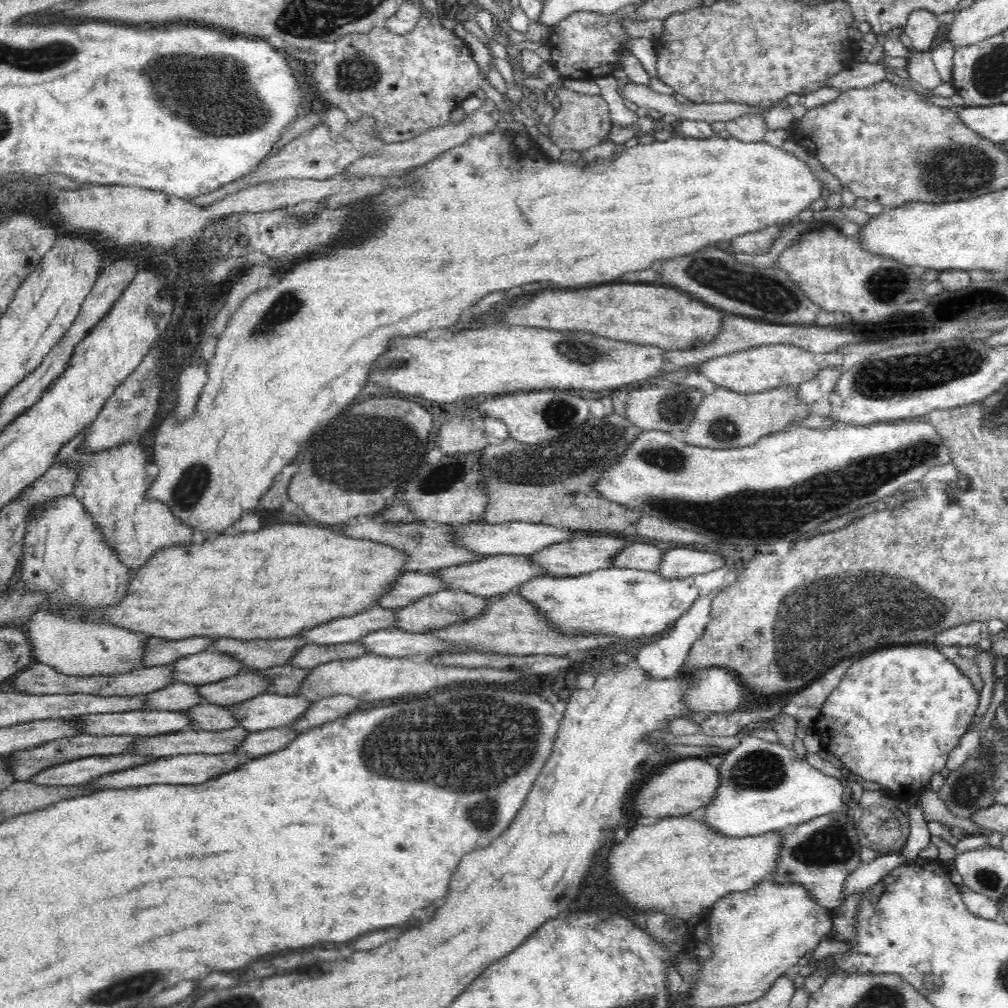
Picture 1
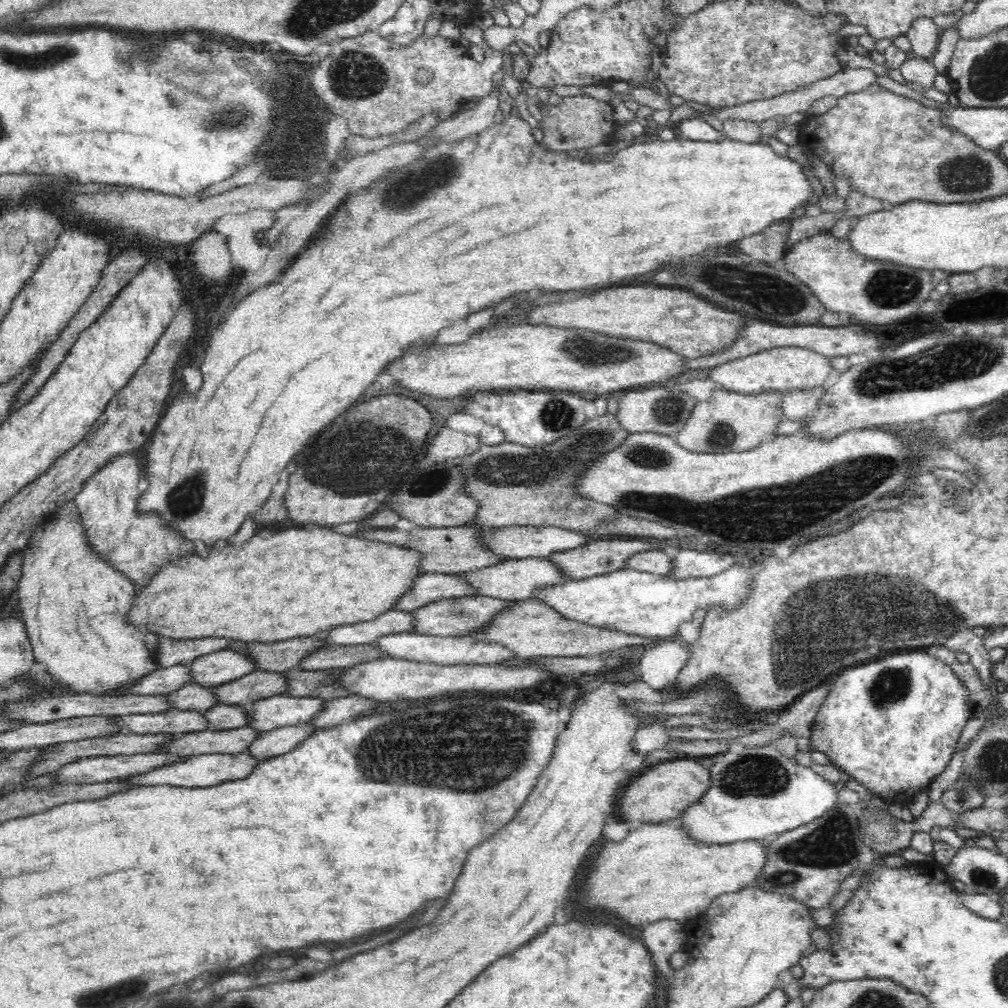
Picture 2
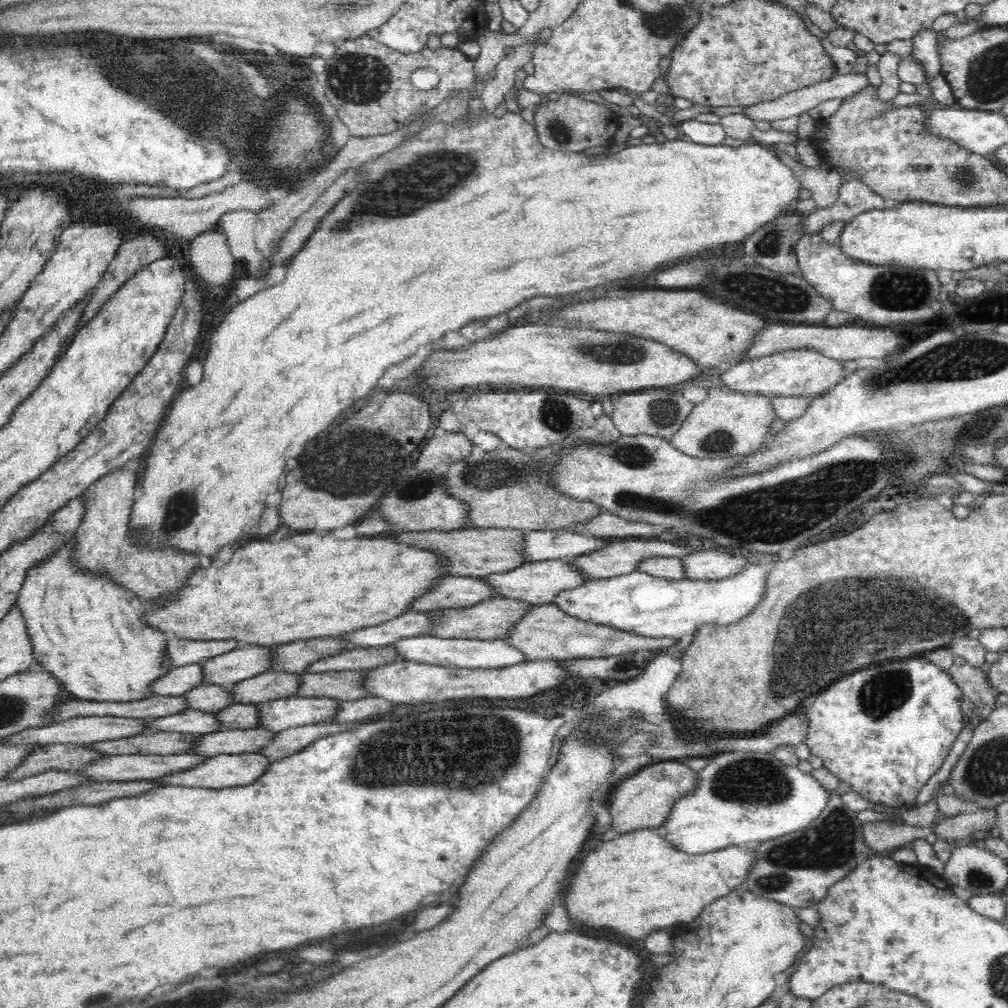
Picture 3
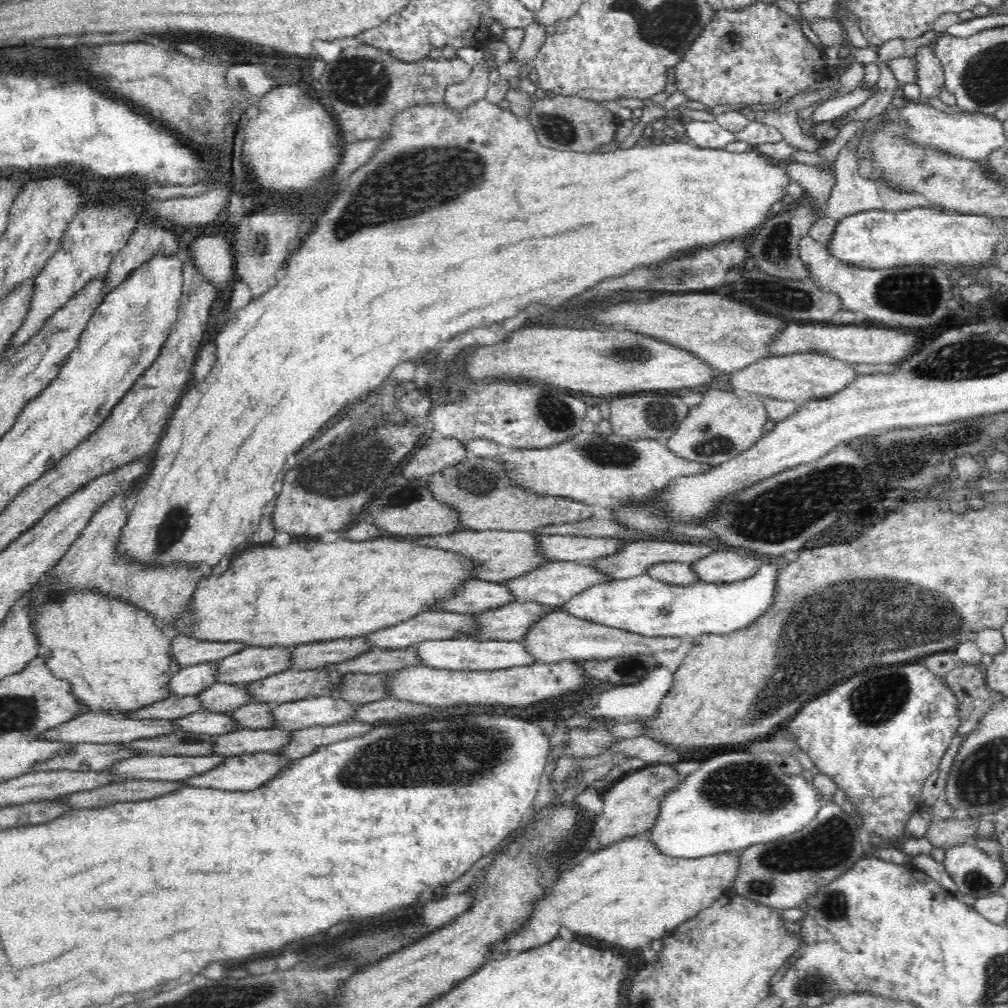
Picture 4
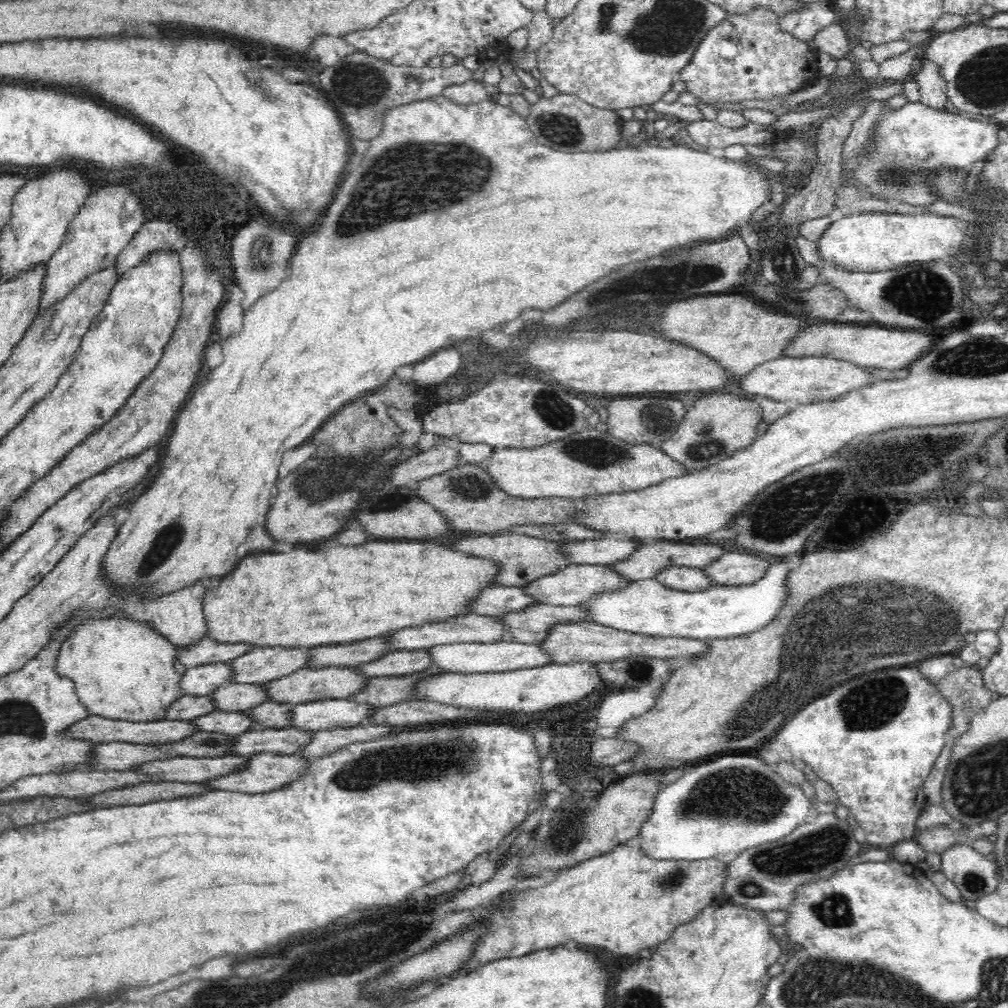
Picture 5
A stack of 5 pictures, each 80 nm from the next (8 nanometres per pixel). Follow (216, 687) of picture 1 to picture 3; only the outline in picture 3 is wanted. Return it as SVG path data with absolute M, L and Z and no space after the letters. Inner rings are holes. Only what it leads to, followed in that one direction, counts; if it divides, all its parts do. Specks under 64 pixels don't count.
M266 671L229 686L233 702L244 704L267 703L273 700L298 697L301 678L296 672Z

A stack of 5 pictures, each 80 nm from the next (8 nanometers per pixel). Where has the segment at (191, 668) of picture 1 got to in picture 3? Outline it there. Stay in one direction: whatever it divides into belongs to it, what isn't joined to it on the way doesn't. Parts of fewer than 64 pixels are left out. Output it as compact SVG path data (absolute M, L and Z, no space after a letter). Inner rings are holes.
M248 645L201 663L201 675L206 685L232 686L269 670L273 650L268 646Z

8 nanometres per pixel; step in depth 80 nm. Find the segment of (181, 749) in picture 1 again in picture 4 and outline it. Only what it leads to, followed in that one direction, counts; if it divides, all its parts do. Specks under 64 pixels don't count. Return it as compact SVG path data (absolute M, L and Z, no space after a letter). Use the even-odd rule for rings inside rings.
M274 727L230 731L215 735L212 752L224 757L255 752L276 752L289 743L291 732L292 730Z

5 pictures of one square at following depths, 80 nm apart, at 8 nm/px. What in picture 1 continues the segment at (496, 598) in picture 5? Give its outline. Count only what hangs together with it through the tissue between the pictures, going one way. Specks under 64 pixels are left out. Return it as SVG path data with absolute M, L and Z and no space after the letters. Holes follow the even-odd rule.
M406 571L397 583L393 584L392 591L388 595L382 595L377 602L382 608L395 609L406 606L432 592L446 589L451 588L447 588L433 573Z

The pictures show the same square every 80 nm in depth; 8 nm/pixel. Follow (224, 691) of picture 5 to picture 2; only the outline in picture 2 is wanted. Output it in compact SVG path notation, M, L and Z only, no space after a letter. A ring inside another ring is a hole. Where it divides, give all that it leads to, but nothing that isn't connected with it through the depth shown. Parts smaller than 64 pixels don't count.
M195 683L186 684L165 694L172 709L205 711L215 707L219 702L213 687L206 687Z

